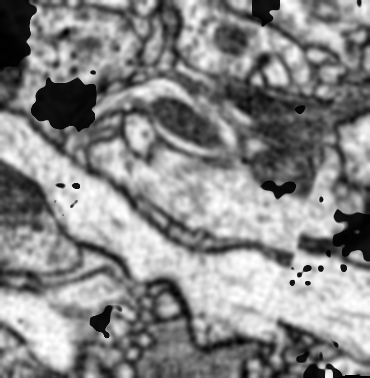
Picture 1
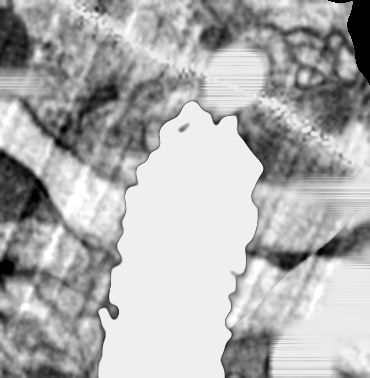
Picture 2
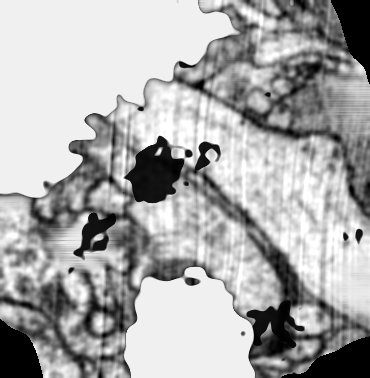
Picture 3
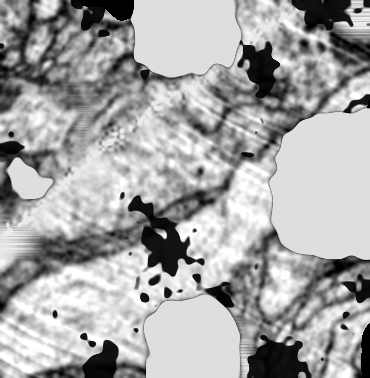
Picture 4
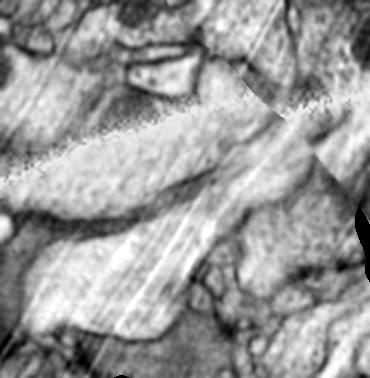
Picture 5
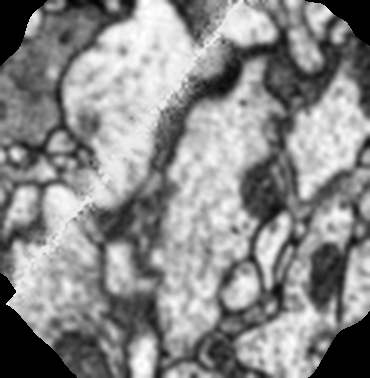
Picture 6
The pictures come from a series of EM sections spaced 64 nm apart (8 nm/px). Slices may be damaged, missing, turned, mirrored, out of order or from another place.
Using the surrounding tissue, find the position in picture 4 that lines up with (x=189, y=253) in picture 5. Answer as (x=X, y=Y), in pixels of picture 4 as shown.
(x=210, y=280)

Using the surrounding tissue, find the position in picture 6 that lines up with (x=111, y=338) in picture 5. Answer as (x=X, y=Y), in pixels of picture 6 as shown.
(x=87, y=42)

